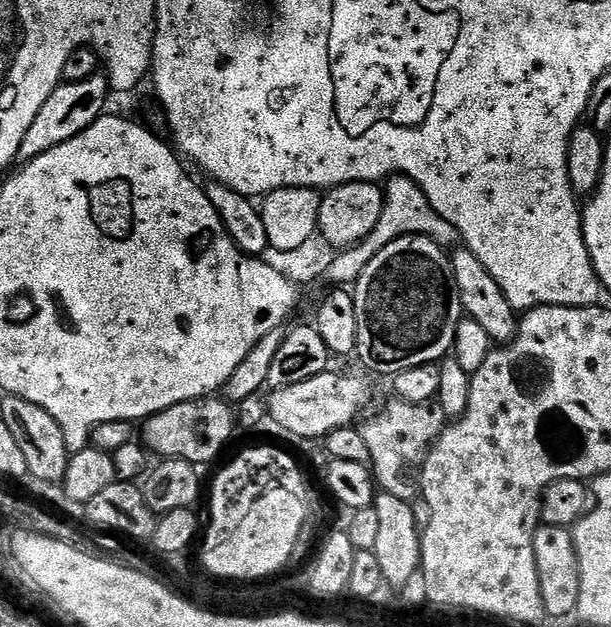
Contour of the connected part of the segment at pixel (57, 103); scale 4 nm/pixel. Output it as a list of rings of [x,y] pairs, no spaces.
[[[101,72],[91,75],[87,80],[62,82],[55,92],[51,92],[51,96],[47,96],[47,104],[39,108],[39,116],[35,116],[31,128],[27,128],[23,144],[19,144],[18,159],[22,163],[30,162],[35,160],[35,156],[43,156],[43,152],[51,152],[51,148],[79,136],[79,132],[86,130],[96,118],[102,117],[109,94],[111,87],[108,77]]]

